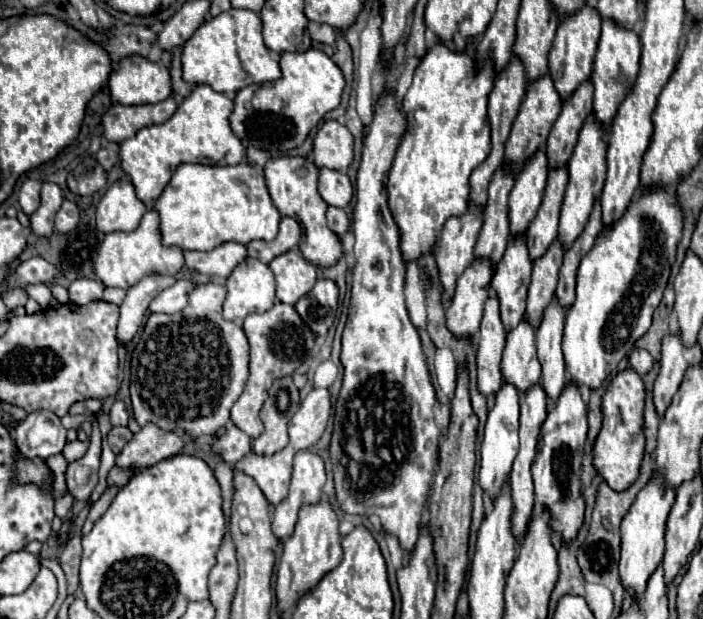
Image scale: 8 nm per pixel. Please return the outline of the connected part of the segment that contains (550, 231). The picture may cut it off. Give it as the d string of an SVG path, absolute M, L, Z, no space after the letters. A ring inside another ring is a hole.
M559 166L559 168L549 170L543 202L541 202L533 222L527 228L527 246L529 246L529 256L533 260L539 258L541 254L545 254L549 244L557 238L559 210L563 204L567 180L569 180L567 166Z

